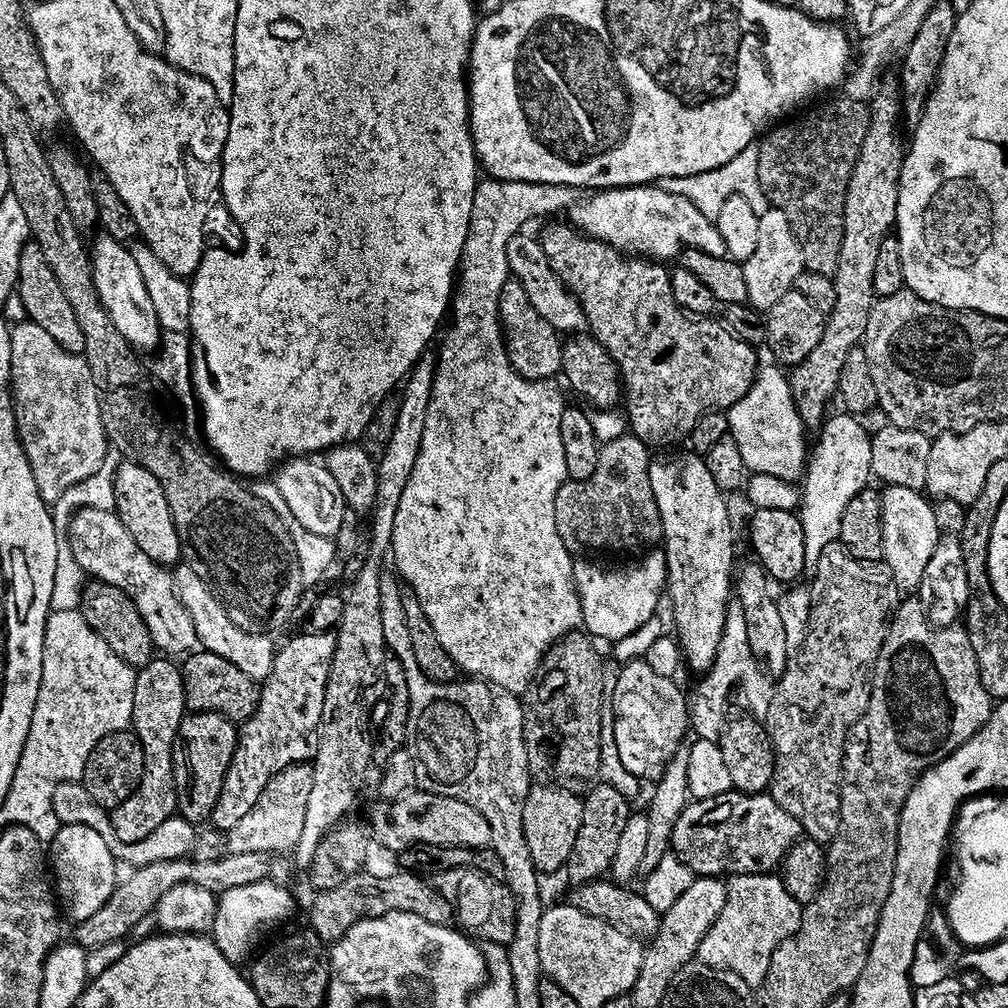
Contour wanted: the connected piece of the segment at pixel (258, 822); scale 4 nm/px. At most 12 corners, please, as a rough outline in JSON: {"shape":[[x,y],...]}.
{"shape":[[313,769],[272,780],[230,834],[237,853],[291,853],[310,807]]}

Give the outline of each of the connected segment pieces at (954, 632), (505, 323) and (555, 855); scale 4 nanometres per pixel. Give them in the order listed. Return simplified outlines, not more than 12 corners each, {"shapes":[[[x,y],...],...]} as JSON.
{"shapes":[[[921,627],[950,705],[949,749],[993,723],[967,627]],[[510,279],[500,298],[509,361],[535,382],[563,373],[565,341]],[[544,782],[526,802],[525,836],[540,874],[563,873],[585,801]]]}

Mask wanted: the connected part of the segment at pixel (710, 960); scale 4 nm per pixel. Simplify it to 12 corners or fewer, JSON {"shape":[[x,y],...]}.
{"shape":[[776,874],[733,876],[698,960],[756,990],[804,908]]}

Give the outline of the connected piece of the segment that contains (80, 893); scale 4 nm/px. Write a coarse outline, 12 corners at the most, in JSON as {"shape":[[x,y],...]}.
{"shape":[[97,830],[51,841],[59,903],[82,924],[111,902],[118,861]]}

